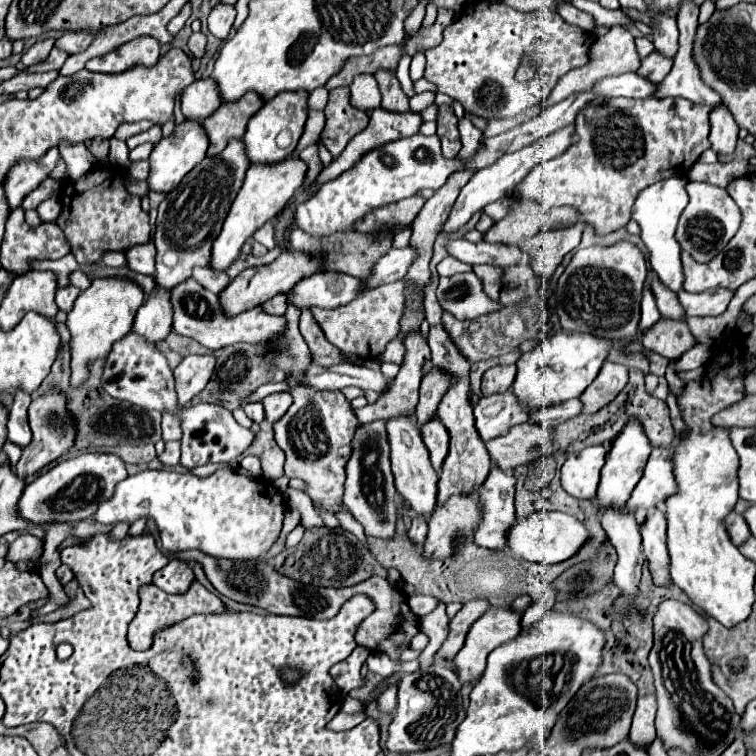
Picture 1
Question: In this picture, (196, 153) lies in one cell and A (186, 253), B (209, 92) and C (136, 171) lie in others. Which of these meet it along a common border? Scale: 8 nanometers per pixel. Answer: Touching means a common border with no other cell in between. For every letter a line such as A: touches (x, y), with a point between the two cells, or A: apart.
A: touches (185, 175)
B: touches (193, 120)
C: touches (149, 169)

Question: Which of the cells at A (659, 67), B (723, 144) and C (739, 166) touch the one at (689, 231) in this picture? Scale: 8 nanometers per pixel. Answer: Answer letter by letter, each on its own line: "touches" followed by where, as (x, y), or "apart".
A: apart
B: apart
C: touches (708, 182)

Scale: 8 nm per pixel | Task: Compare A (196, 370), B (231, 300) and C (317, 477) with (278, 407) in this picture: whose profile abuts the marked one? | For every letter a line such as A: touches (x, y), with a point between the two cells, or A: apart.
A: apart
B: apart
C: touches (286, 410)

